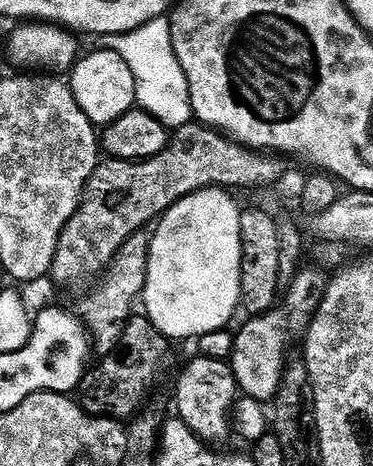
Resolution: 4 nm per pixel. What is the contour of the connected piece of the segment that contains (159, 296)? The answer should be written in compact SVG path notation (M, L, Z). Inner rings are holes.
M214 187L212 189L200 189L197 193L192 193L184 197L182 201L177 201L173 204L166 213L162 213L159 220L156 222L155 228L152 230L149 238L149 262L147 263L147 275L145 276L145 291L143 294L143 302L145 301L144 316L151 318L155 323L161 323L164 319L167 324L160 326L161 334L166 339L173 339L181 333L181 329L177 325L205 325L201 327L225 327L230 323L229 320L233 317L233 312L236 309L242 308L241 303L241 215L242 210L236 209L229 202L230 194L224 188Z

